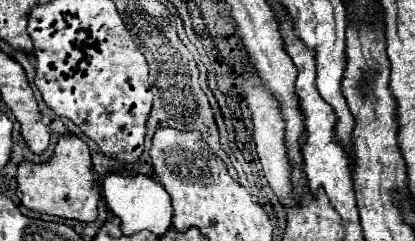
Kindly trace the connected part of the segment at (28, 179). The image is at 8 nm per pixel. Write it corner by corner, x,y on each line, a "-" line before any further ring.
75,135
61,137
51,161
37,163
37,165
23,161
17,173
19,173
17,177
19,191
23,193
21,203
27,209
33,209
37,213
47,213
53,217
81,221
81,223
91,223
97,219
97,201
101,197
101,185
93,173
89,147
79,137

